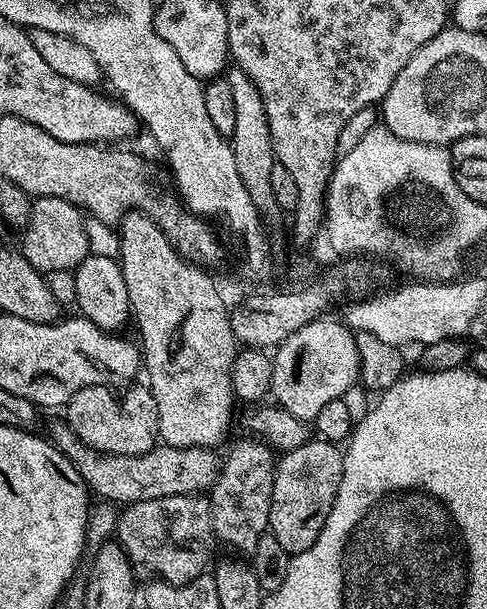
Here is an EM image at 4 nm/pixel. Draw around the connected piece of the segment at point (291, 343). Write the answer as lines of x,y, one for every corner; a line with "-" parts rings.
323,316
304,324
304,328
292,332
292,336
281,342
272,354
270,394
273,401
307,424
313,423
324,404
346,398
359,381
355,331
343,321
336,322
330,317

